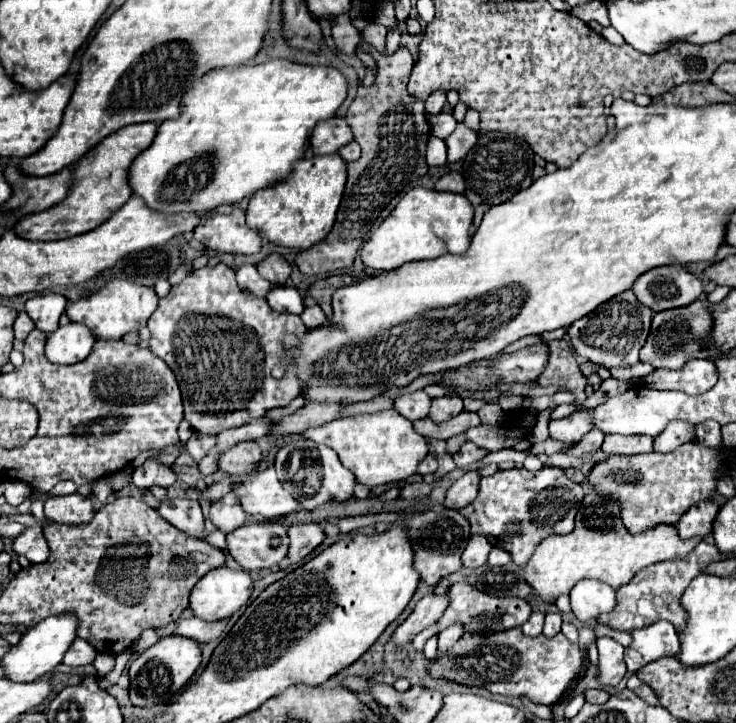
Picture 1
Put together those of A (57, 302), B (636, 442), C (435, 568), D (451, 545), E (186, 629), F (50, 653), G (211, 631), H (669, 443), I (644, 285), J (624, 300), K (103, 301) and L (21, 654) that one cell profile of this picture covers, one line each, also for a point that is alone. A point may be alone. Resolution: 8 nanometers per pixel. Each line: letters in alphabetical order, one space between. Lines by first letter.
A
B
C D
E G
F L
H
I
J
K

